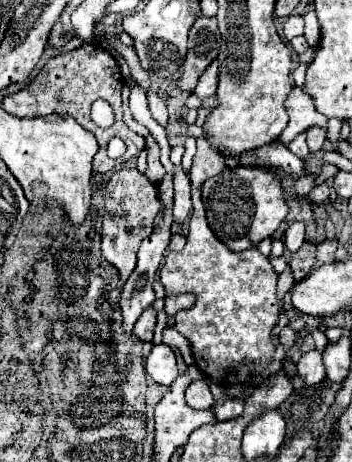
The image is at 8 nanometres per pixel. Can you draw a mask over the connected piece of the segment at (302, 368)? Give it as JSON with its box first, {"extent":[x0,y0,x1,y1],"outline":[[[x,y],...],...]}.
{"extent":[297,350,327,388],"outline":[[[309,350],[305,358],[299,360],[297,368],[299,368],[299,378],[307,388],[319,386],[327,376],[325,364],[323,364],[323,352],[317,352],[317,350]]]}

